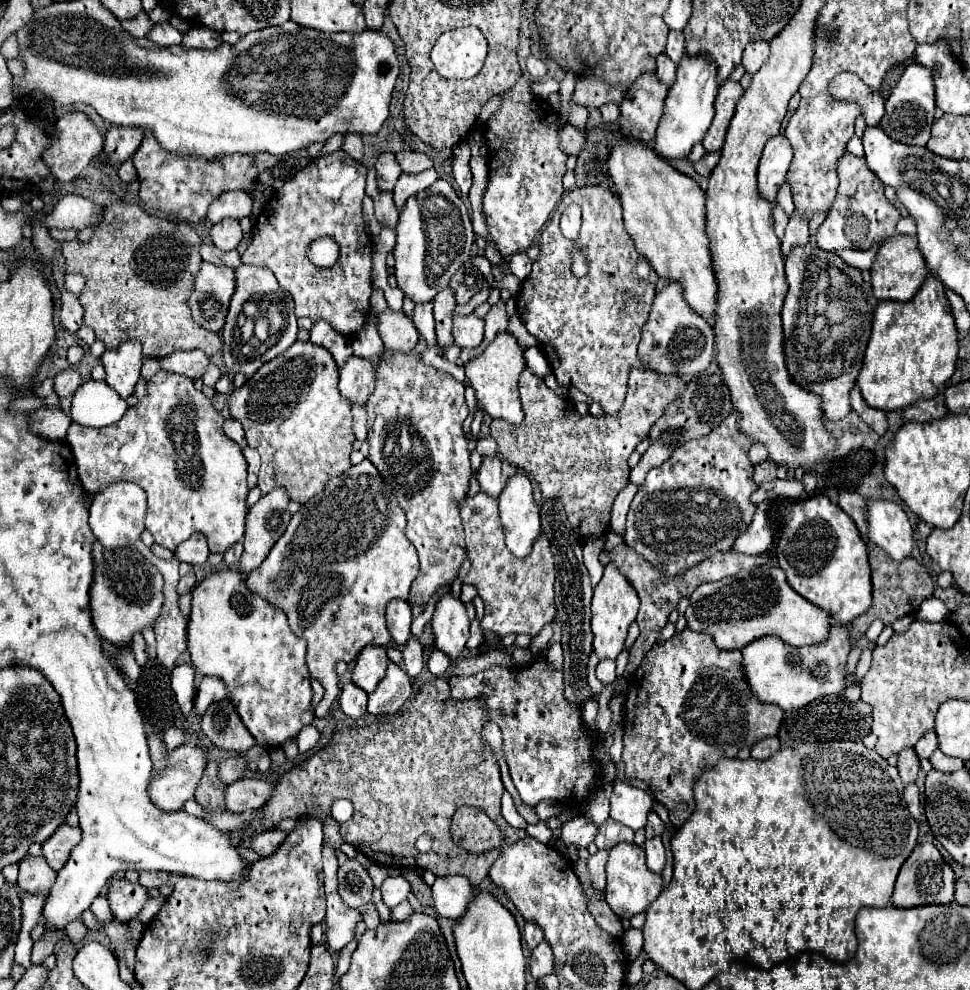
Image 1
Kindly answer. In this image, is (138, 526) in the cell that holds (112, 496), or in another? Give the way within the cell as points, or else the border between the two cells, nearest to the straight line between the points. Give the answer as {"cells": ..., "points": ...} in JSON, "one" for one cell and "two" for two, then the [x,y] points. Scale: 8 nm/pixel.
{"cells":"one","points":[[139,525]]}

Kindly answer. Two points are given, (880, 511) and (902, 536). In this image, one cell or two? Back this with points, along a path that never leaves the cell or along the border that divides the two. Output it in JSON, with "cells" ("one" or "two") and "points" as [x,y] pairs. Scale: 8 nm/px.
{"cells":"one","points":[[893,527]]}

